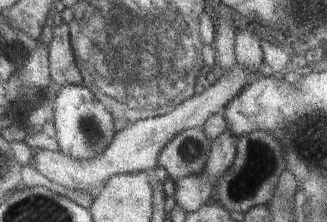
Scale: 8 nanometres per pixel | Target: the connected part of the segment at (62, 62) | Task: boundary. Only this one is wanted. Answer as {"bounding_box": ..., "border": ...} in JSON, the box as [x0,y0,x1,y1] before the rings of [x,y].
{"bounding_box":[49,23,85,86],"border":[[[68,23],[52,27],[53,37],[49,45],[51,82],[56,86],[84,85],[85,78],[78,66],[78,56],[71,41]]]}

